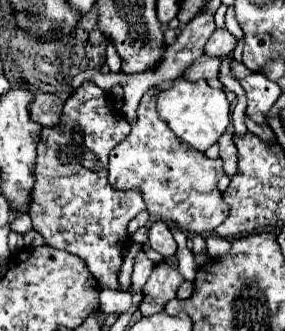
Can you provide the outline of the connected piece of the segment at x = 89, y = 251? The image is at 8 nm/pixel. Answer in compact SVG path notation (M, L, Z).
M84 83L82 87L78 87L78 89L70 95L70 99L64 103L64 109L62 109L62 115L60 115L58 125L48 127L48 129L42 129L42 133L40 133L38 159L36 159L36 185L34 185L34 193L32 193L32 205L30 205L30 209L28 209L28 213L30 213L30 217L32 217L34 229L46 239L46 243L48 243L50 247L64 249L64 251L74 253L74 255L78 255L80 259L84 259L86 267L88 267L90 273L96 277L96 281L98 281L102 287L112 287L112 289L118 289L118 269L120 269L120 265L122 265L124 251L126 251L128 245L130 245L130 237L128 237L128 231L126 231L128 221L134 219L138 213L142 213L142 211L146 209L146 203L144 203L140 191L136 191L136 189L134 189L134 191L118 191L118 189L114 189L114 187L108 183L108 155L110 155L110 149L114 149L120 141L124 141L128 133L130 133L130 123L128 123L118 111L112 111L112 109L106 107L106 95L104 95L104 91L102 91L100 87L96 87L94 83Z

